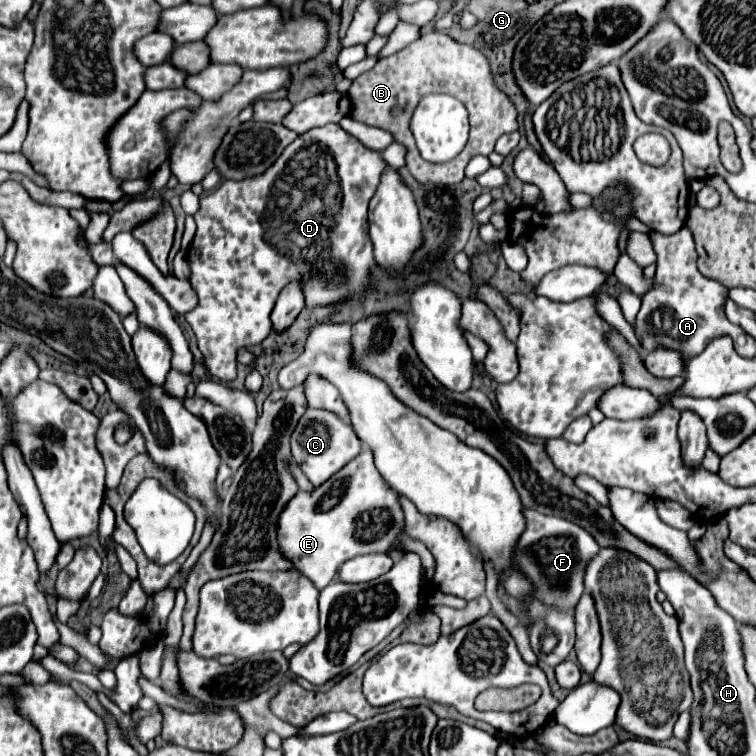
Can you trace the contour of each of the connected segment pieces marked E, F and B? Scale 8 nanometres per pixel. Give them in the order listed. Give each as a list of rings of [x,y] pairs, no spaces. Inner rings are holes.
[[[362,450],[354,460],[350,460],[342,470],[330,476],[328,482],[320,484],[312,492],[298,492],[286,506],[284,512],[280,512],[276,540],[278,540],[278,552],[286,556],[292,562],[292,568],[304,574],[312,580],[312,584],[322,590],[326,588],[340,564],[346,560],[358,556],[358,554],[372,554],[372,552],[386,552],[394,538],[402,536],[402,520],[404,514],[400,510],[400,504],[396,500],[396,492],[390,490],[390,486],[382,480],[380,472],[374,466],[374,456],[370,450]]]
[[[526,510],[526,530],[514,548],[514,564],[532,580],[536,596],[548,606],[560,610],[574,610],[584,594],[584,568],[588,560],[600,550],[596,540],[578,524],[564,518],[544,516],[534,510]]]
[[[430,30],[422,34],[418,40],[402,48],[400,52],[384,58],[376,64],[376,68],[364,72],[356,78],[348,90],[352,100],[352,120],[362,124],[388,130],[398,144],[404,144],[408,152],[408,170],[422,184],[458,184],[462,182],[464,168],[476,154],[488,156],[494,150],[496,140],[502,134],[514,132],[520,128],[516,118],[516,108],[508,100],[504,92],[494,86],[494,76],[490,72],[488,60],[472,46],[454,42],[448,34]],[[428,92],[444,92],[458,98],[466,110],[470,120],[470,138],[466,148],[450,162],[432,164],[420,158],[420,152],[414,144],[412,132],[408,128],[408,120],[412,116],[412,108],[418,104],[422,94]]]

